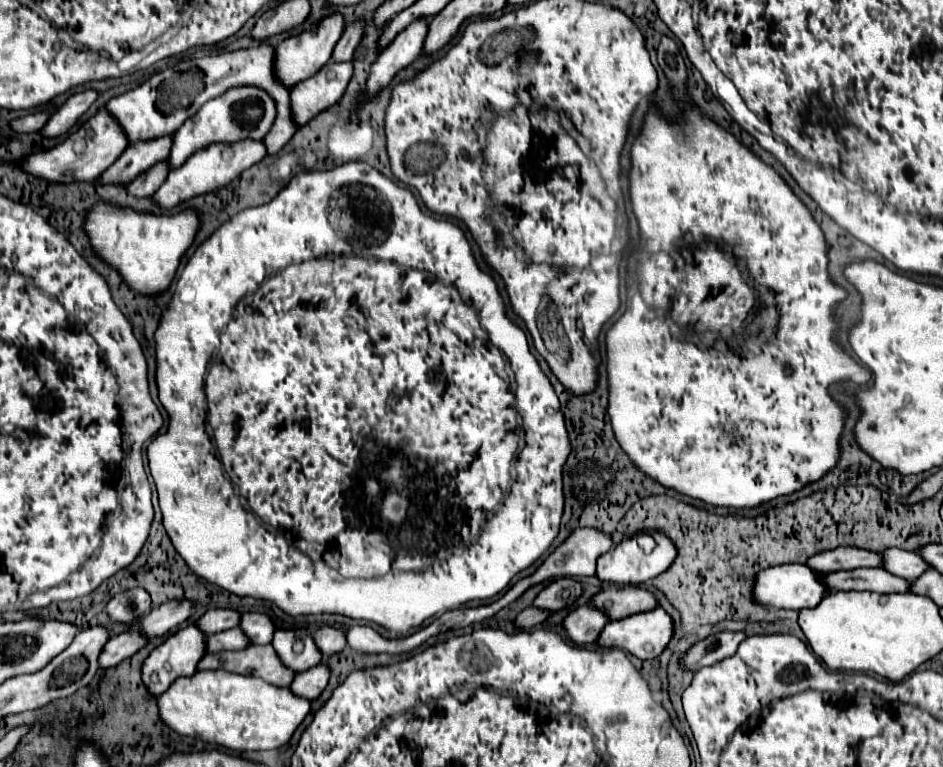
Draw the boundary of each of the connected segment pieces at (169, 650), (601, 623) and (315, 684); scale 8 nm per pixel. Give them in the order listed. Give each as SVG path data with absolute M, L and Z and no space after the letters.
M188 625L174 635L170 635L162 645L158 645L150 657L144 661L142 679L152 695L164 693L178 677L190 677L196 673L196 665L206 655L206 635L198 629L198 625Z
M582 605L564 619L564 629L568 637L578 645L594 643L604 627L606 627L606 613L598 613L594 605Z
M320 663L316 667L310 667L302 673L298 673L290 685L290 689L294 693L298 693L300 697L306 697L306 699L316 699L324 687L328 685L328 679L330 679L330 667L326 663Z

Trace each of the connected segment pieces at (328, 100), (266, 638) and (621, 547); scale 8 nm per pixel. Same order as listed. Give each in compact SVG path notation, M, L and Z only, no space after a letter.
M328 61L314 77L300 81L290 91L292 113L298 125L308 123L318 113L326 111L328 107L336 105L344 95L350 79L354 73L352 61Z
M244 613L240 629L250 637L252 645L266 645L272 641L276 625L266 613Z
M654 533L656 537L656 549L648 555L642 551L642 547L636 543L636 535L630 539L624 539L622 543L618 543L614 549L610 549L606 555L602 555L598 559L598 571L596 575L602 581L610 581L610 583L620 583L620 585L634 585L634 583L646 583L650 579L654 579L658 573L664 573L672 563L674 557L678 555L678 549L674 543L670 543L670 539L664 533Z

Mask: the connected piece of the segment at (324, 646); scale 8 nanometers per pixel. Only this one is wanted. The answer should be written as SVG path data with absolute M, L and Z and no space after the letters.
M322 627L314 633L314 641L324 657L328 657L332 653L340 653L346 647L346 631L336 627Z

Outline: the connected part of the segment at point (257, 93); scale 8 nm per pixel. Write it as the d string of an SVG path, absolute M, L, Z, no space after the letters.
M242 85L228 89L228 93L222 93L222 97L214 97L202 105L202 109L190 117L190 121L182 123L182 129L174 135L174 145L170 151L170 167L182 165L194 151L204 149L210 143L222 141L232 143L246 137L262 139L270 131L270 125L274 125L276 117L276 105L274 99L264 89L254 89L252 85Z

